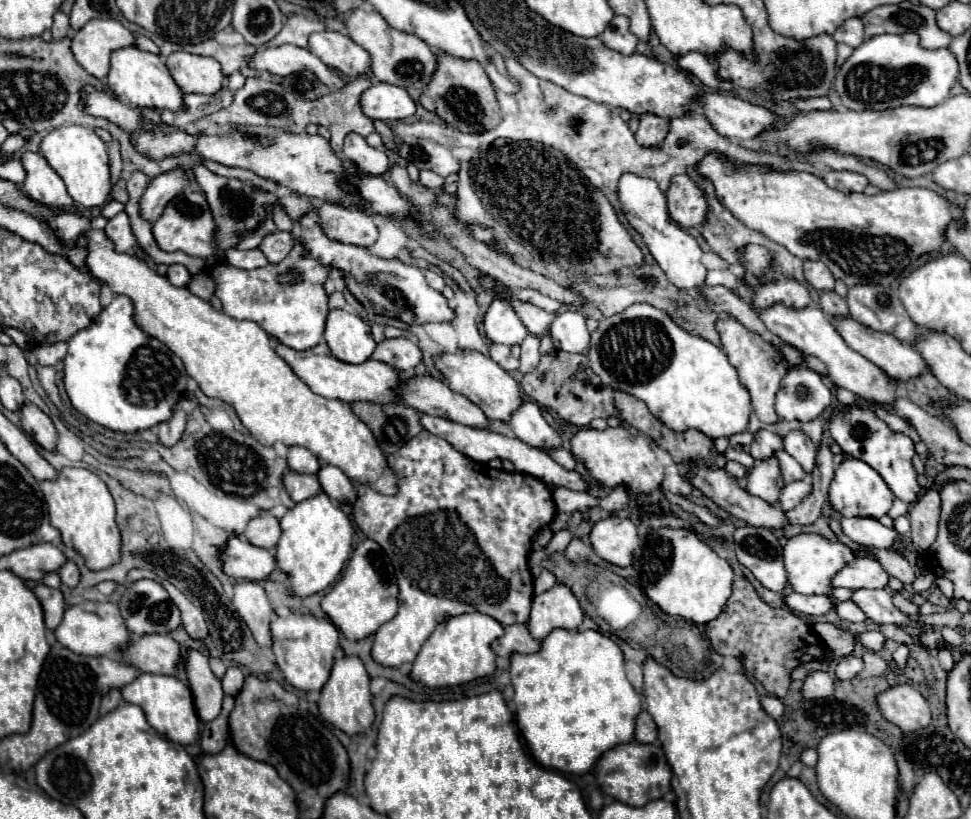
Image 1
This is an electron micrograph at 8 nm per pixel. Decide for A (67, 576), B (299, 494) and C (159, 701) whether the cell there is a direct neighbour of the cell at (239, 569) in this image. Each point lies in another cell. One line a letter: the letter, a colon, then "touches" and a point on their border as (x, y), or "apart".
A: apart
B: apart
C: apart

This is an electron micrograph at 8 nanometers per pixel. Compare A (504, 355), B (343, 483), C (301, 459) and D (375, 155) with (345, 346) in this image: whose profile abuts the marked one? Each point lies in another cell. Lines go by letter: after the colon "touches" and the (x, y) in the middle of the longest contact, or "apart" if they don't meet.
A: apart
B: apart
C: apart
D: apart

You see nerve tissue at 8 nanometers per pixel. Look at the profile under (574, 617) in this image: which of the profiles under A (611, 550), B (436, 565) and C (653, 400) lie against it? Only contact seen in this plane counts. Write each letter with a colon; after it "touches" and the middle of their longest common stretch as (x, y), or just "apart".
A: apart
B: touches (530, 609)
C: apart

